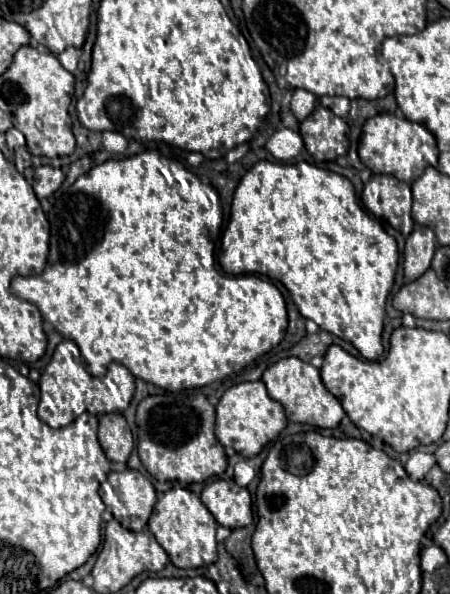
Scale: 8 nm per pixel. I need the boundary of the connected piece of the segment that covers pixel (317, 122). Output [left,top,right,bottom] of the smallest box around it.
[299,106,347,162]

